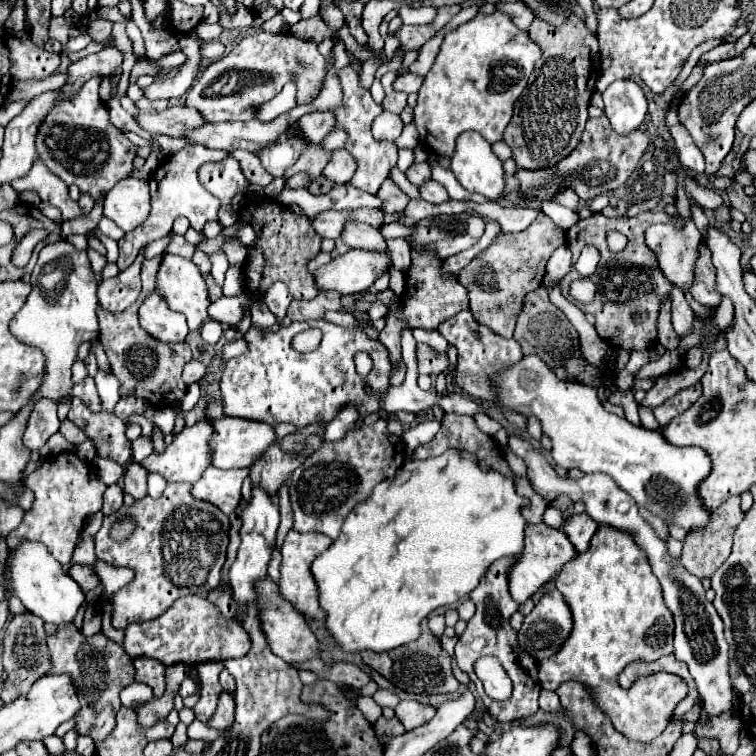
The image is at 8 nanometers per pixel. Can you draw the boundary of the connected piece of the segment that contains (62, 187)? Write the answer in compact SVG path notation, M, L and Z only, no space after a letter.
M35 160L31 172L25 178L15 180L13 188L17 192L37 190L37 194L41 196L43 202L49 202L49 204L53 204L55 208L61 210L63 220L75 220L75 218L85 216L81 206L75 200L69 198L67 184L63 180L55 178L55 174L51 174L45 164L39 164L39 160Z

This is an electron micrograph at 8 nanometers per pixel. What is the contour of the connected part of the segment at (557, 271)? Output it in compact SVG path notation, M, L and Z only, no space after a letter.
M564 244L555 250L546 265L546 273L555 281L561 281L572 267L572 253Z

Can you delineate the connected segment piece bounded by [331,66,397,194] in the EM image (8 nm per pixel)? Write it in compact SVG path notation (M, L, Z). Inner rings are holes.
M347 66L345 70L341 70L339 78L341 78L341 86L343 86L343 104L331 112L335 114L333 130L345 130L347 132L345 150L357 162L357 170L351 178L351 186L365 190L369 194L377 194L383 180L389 176L391 166L395 166L395 162L397 162L397 146L393 142L383 142L383 140L373 138L371 124L383 112L383 108L379 104L375 104L371 98L371 92L359 84L359 76L355 74L355 70L351 70Z

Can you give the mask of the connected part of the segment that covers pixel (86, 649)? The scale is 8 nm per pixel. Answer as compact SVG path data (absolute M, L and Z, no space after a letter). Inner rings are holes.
M45 624L45 632L51 656L51 670L47 674L67 674L81 700L81 710L73 716L75 732L91 736L93 740L105 740L115 728L115 714L121 708L119 692L135 682L133 660L125 654L121 644L113 642L103 632L87 638L75 624Z

